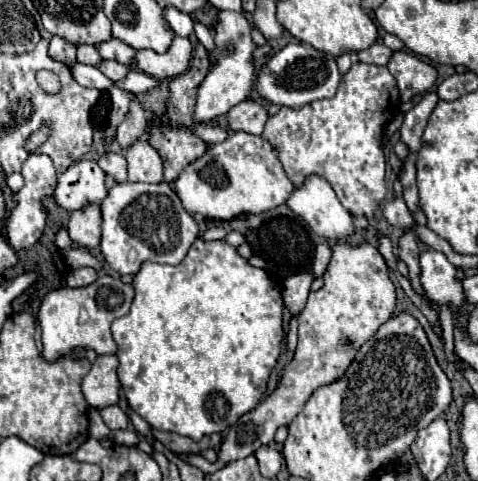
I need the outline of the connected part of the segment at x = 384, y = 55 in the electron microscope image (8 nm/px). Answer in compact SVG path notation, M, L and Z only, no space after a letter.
M375 43L371 49L357 53L357 59L363 63L373 63L373 65L387 65L391 59L393 51L389 47L385 47L383 43Z

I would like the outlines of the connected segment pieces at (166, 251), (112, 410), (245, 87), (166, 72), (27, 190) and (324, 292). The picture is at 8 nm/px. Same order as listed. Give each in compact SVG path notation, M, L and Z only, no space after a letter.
M117 183L115 187L109 189L107 199L101 203L101 213L103 213L103 237L101 237L101 253L105 255L105 261L109 263L111 269L115 269L119 275L135 275L145 261L151 263L167 263L167 265L177 265L183 261L187 255L189 247L199 235L197 223L193 217L183 209L181 199L177 193L171 189L169 183Z
M117 405L101 409L101 417L103 417L103 421L105 421L105 425L109 429L127 429L129 419L127 419L127 415Z
M221 11L219 13L219 23L215 27L215 65L203 79L199 93L197 93L197 105L193 119L195 123L209 123L217 119L219 115L225 115L233 105L241 103L247 99L249 91L253 89L255 81L255 69L253 69L253 53L255 45L251 41L251 23L243 13L235 11Z
M175 37L171 49L163 55L153 51L137 51L135 67L159 79L177 77L187 71L192 53L193 45L187 37Z
M31 155L21 169L21 175L25 179L25 185L15 193L15 209L11 211L7 223L5 223L5 233L7 233L7 241L15 251L27 249L31 245L35 245L39 241L39 237L43 235L45 223L47 223L47 211L43 207L43 199L53 195L55 185L57 185L57 171L53 167L53 161L45 155Z
M337 243L323 279L325 285L319 291L309 293L307 305L299 315L299 343L291 363L283 369L277 389L229 429L219 449L221 461L229 463L243 459L255 453L261 445L273 443L275 431L297 417L313 391L339 379L355 359L359 347L373 337L395 311L395 285L389 279L387 263L369 243L357 247Z

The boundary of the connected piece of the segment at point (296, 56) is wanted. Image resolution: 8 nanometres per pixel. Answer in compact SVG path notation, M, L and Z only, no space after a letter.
M289 43L281 51L271 55L271 59L265 63L265 67L261 67L261 71L257 73L255 91L261 99L265 99L273 105L299 109L301 105L307 105L315 99L333 97L339 87L339 81L341 81L341 75L339 75L333 55L317 51L307 45Z

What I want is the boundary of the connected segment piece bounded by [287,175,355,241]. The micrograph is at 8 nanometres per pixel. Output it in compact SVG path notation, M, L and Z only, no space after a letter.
M317 175L309 177L301 189L295 189L291 193L287 205L293 213L297 213L297 217L301 217L325 241L345 241L347 237L351 237L355 233L351 213L341 205L335 191L323 177L317 177Z

